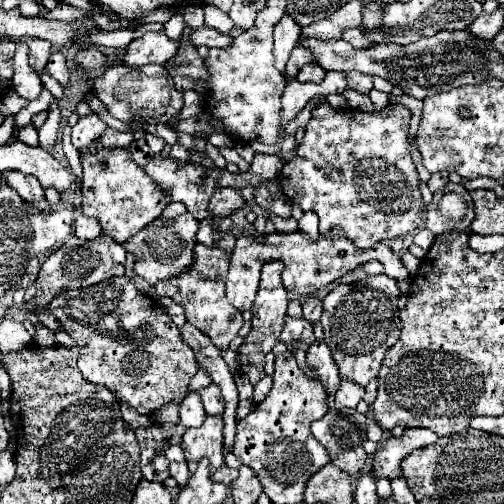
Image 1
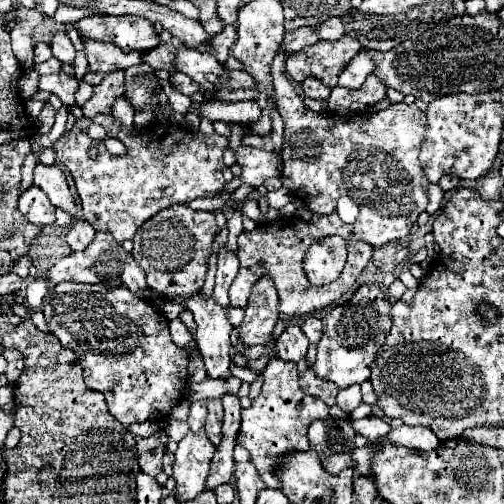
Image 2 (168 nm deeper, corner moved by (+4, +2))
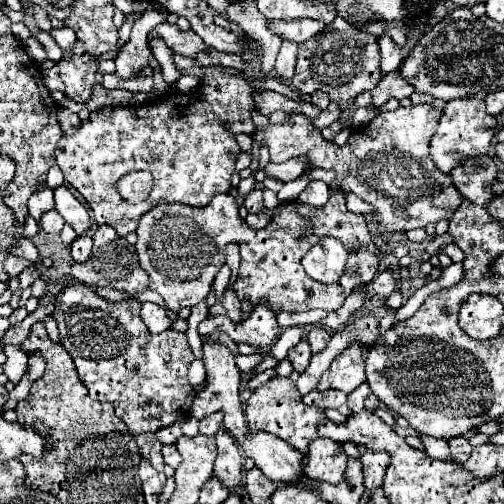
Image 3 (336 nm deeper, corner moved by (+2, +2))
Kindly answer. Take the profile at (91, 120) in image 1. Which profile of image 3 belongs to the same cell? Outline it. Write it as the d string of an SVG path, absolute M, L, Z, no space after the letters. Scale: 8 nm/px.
M147 10L142 18L136 20L132 26L130 40L120 50L116 62L116 74L120 78L132 78L134 70L140 70L148 66L148 60L152 58L148 48L147 34L157 25L166 22L167 12L165 10Z

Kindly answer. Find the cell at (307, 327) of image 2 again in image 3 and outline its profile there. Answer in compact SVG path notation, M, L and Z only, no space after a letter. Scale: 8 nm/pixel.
M314 326L306 334L306 340L312 346L312 352L322 352L328 346L328 342L330 342L330 332L324 330L324 328L320 328L320 326Z

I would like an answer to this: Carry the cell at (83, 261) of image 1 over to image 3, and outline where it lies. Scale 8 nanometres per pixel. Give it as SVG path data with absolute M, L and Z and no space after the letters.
M100 226L94 234L92 256L86 264L72 264L72 276L90 284L90 286L112 286L116 290L136 294L148 290L148 274L140 268L136 248L126 242L126 238L118 236L112 226Z

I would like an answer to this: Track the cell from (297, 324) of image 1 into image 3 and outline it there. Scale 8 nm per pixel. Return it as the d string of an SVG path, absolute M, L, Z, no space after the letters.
M304 338L294 348L290 348L290 352L288 352L288 360L292 362L294 370L300 372L300 374L308 368L310 358L312 358L312 350L310 350L310 344Z

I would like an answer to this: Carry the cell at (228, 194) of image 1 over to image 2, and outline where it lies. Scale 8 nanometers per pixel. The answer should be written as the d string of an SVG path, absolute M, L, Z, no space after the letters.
M230 122L230 136L228 136L228 150L232 150L236 156L236 162L242 166L242 174L240 180L242 184L252 184L254 188L258 188L266 178L272 176L280 176L282 170L282 162L280 162L280 154L272 152L272 150L258 150L252 146L246 146L242 142L244 132L240 124Z

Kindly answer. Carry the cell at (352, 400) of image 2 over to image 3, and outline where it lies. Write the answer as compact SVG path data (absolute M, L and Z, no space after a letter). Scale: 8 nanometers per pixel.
M368 382L360 384L354 392L348 394L348 408L350 408L352 412L360 412L360 410L364 408L364 400L366 400L368 394L370 394L370 386L368 386Z

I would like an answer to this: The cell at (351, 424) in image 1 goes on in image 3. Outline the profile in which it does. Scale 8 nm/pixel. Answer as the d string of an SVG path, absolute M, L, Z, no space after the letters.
M318 438L310 444L308 466L304 468L304 474L310 480L338 484L344 478L346 462L348 462L348 456L338 442Z

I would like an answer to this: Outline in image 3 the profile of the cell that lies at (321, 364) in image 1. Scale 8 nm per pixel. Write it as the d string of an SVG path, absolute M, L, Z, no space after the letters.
M312 390L310 394L304 396L304 402L308 406L316 406L316 408L336 408L344 416L352 414L348 404L346 404L346 394L340 390L326 390L326 392Z

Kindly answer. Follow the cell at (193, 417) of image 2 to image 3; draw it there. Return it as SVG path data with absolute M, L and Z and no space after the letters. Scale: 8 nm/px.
M214 412L206 418L200 420L200 434L206 434L206 436L214 436L218 430L222 430L224 422L224 414L222 412Z

